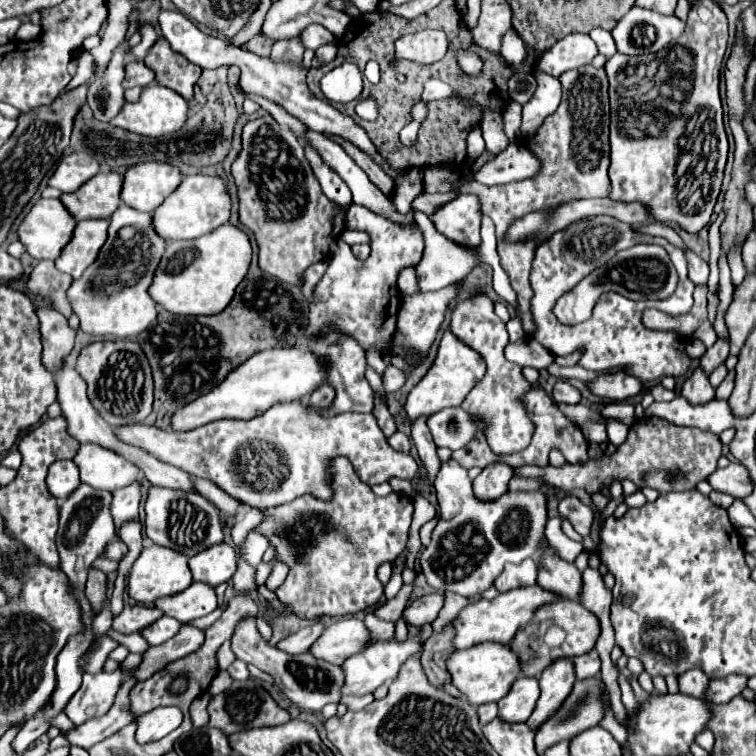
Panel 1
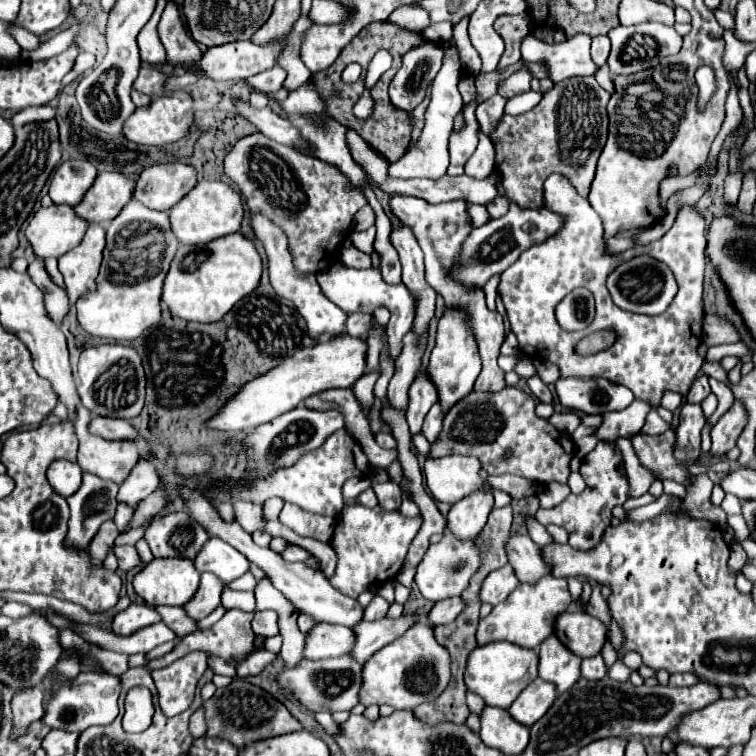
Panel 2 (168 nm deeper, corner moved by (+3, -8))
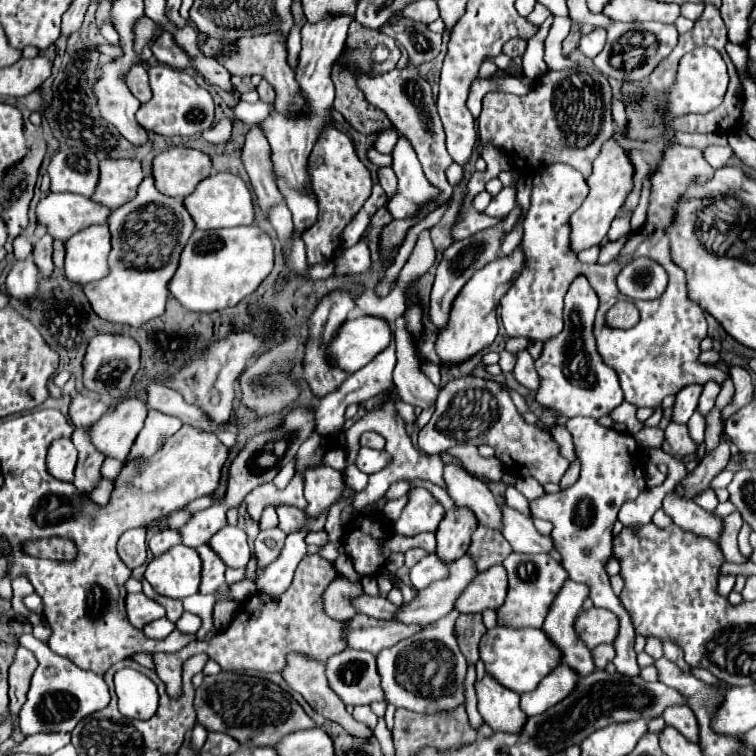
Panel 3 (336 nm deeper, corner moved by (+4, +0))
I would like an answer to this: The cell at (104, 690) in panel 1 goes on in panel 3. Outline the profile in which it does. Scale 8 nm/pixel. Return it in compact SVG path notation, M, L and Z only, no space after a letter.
M23 633L19 637L19 645L33 651L39 661L39 667L35 669L31 679L27 703L19 713L19 729L25 737L35 733L69 733L83 717L107 707L109 689L101 675L93 671L83 671L69 659L61 659L31 633Z

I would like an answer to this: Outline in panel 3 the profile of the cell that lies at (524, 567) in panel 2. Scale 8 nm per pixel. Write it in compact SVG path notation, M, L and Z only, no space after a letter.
M447 463L445 475L447 475L447 491L455 501L455 505L471 509L483 525L501 529L499 505L481 479L477 479L457 463Z

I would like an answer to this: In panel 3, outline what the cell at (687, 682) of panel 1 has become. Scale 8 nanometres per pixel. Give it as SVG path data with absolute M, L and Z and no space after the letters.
M663 639L663 651L665 651L667 659L671 659L673 663L677 663L683 671L689 671L689 665L683 659L683 649L673 639Z

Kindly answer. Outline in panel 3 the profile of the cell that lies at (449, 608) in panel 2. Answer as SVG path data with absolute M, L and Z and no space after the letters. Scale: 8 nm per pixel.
M495 565L479 573L479 577L471 581L471 585L457 601L455 609L459 613L481 613L485 609L499 609L505 603L505 595L507 571L503 565Z

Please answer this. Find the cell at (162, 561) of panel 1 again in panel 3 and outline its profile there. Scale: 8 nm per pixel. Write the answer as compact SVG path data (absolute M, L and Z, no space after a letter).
M175 545L149 563L145 579L159 595L171 599L185 599L195 595L201 583L199 553L191 547Z

